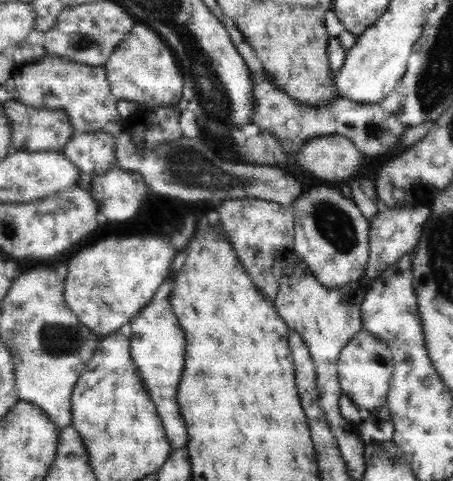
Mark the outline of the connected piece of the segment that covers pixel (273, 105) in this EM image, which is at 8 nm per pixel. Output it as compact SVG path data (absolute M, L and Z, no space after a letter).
M250 71L251 82L253 82L253 98L255 98L255 103L253 103L253 115L251 115L251 123L255 126L259 126L261 131L271 131L279 141L281 141L281 147L283 147L283 153L287 155L293 155L297 153L307 141L311 141L313 137L319 137L321 135L329 134L339 134L341 136L347 137L349 140L353 141L357 147L357 150L365 156L382 156L386 153L389 156L395 155L399 152L397 143L399 143L399 137L401 133L405 131L405 125L399 122L399 118L395 118L395 114L387 114L380 104L359 104L359 102L353 102L347 100L347 98L333 97L331 101L323 103L323 105L303 105L299 103L295 97L291 97L283 87L279 87L271 75L267 75L265 71L259 72L261 76L257 77Z

